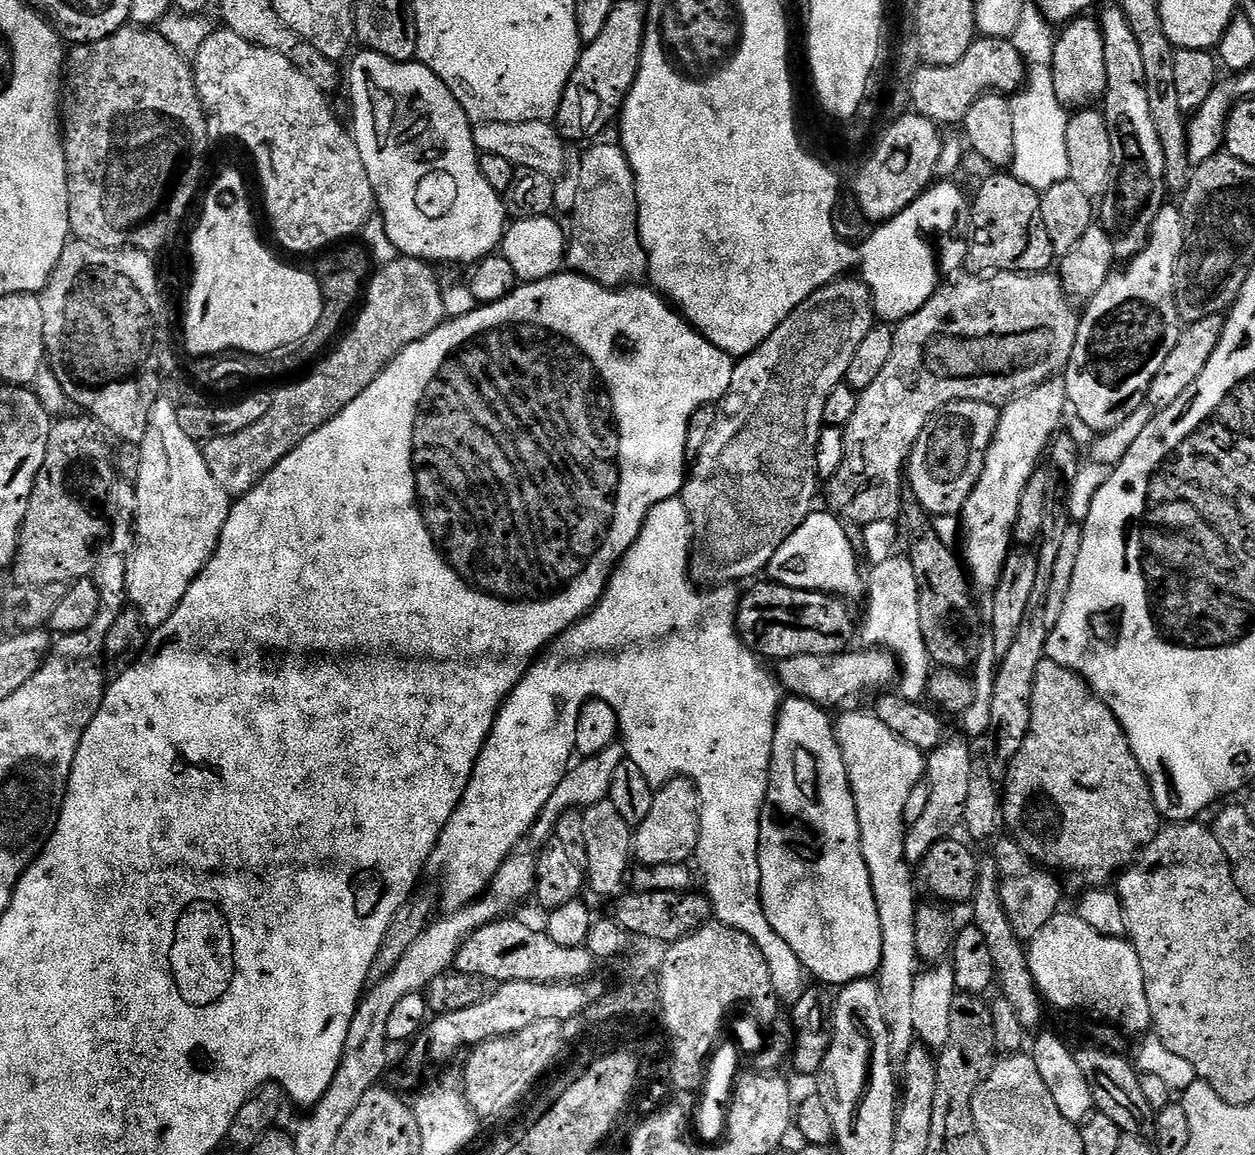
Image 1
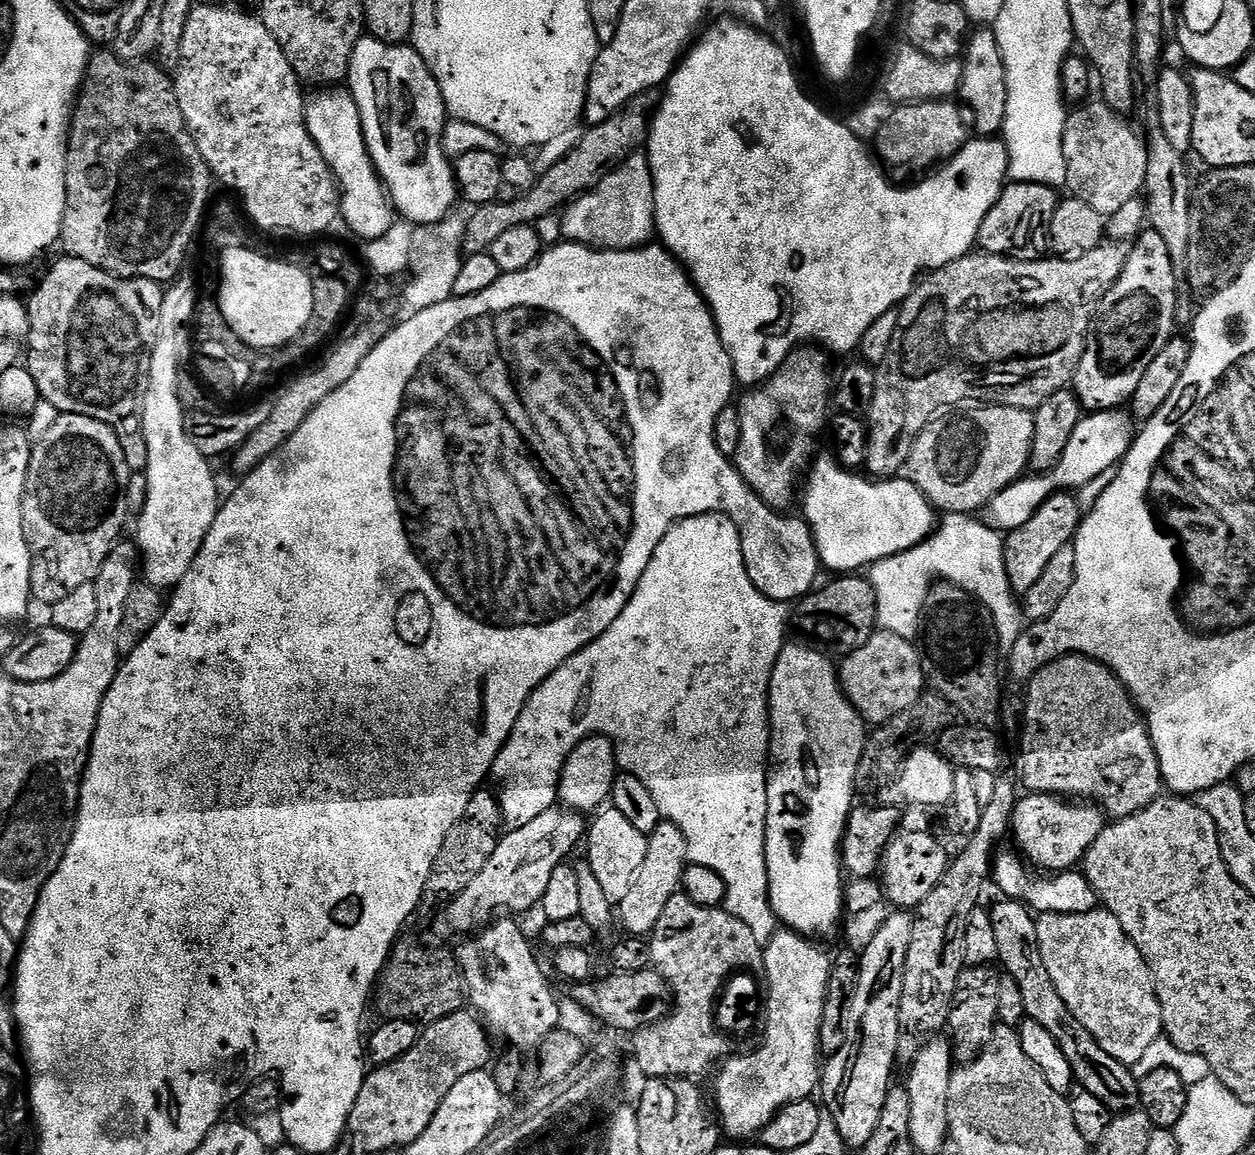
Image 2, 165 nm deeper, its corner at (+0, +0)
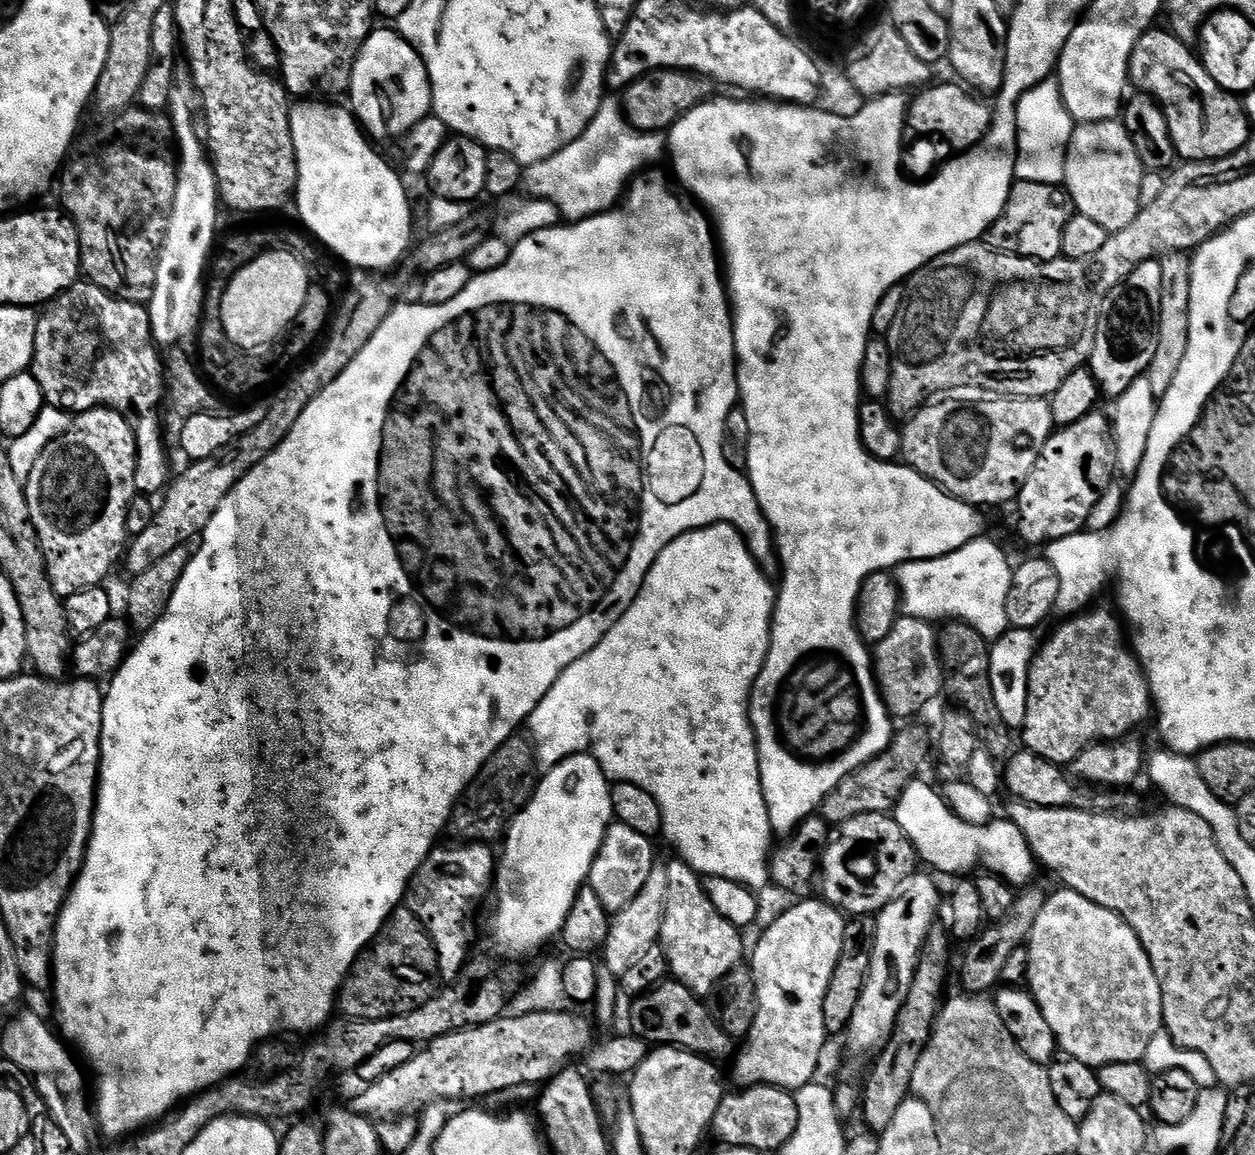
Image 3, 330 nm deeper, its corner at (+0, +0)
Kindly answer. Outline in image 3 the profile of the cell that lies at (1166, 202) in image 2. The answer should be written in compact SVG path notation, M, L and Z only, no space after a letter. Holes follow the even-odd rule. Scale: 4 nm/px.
M1174 252L1160 260L1162 266L1162 306L1158 310L1158 350L1154 362L1150 362L1146 373L1156 401L1164 399L1174 374L1186 358L1186 346L1190 346L1190 274L1192 262L1187 252Z

